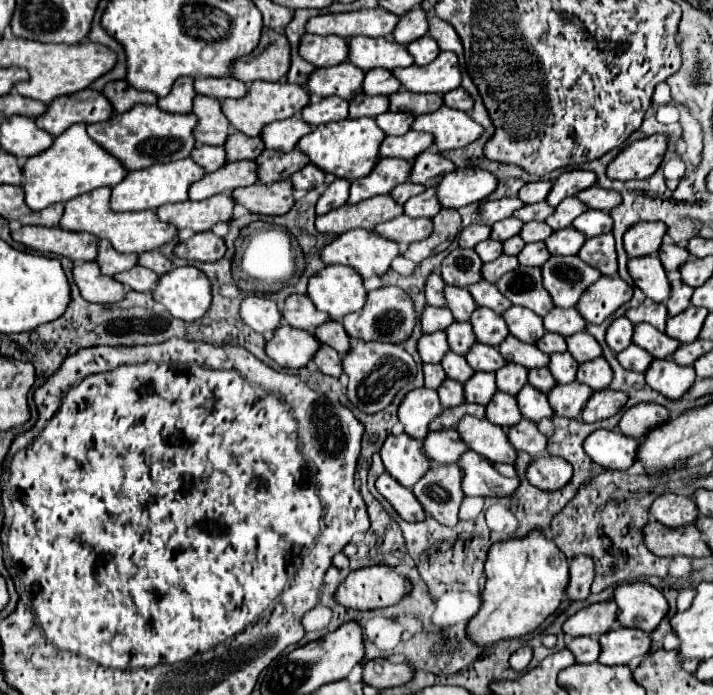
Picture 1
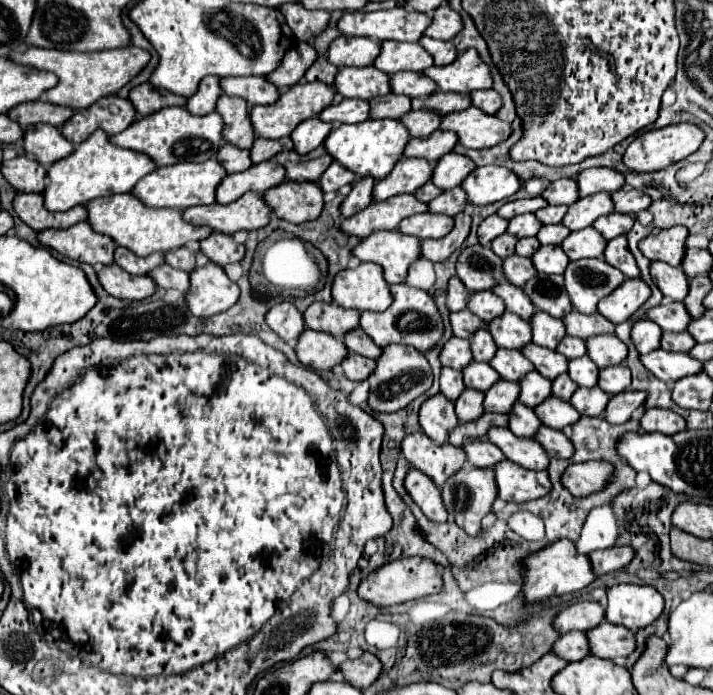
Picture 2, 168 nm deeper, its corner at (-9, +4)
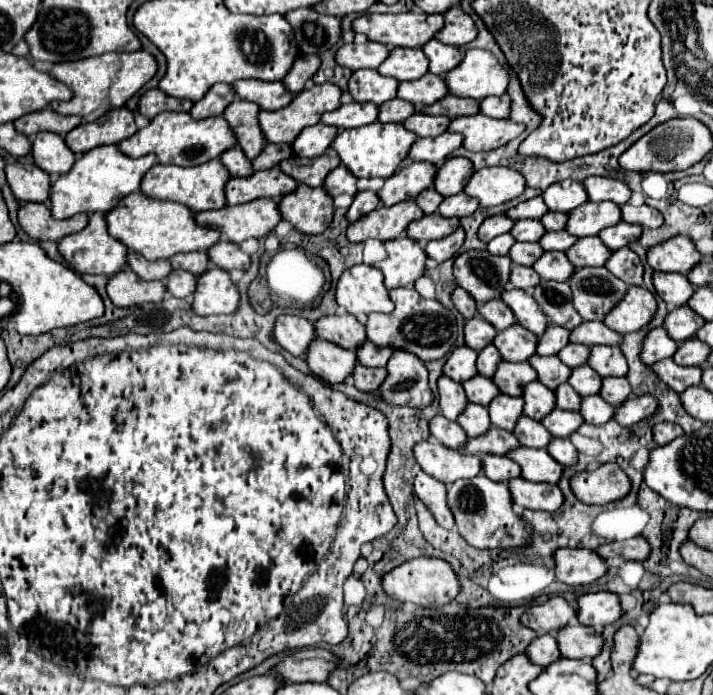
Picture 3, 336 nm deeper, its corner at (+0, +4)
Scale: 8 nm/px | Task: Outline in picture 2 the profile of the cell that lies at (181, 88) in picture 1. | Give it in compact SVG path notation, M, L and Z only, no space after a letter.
M206 76L200 80L198 90L186 100L186 110L190 114L210 114L216 108L216 100L222 96L222 90L218 88L218 76Z

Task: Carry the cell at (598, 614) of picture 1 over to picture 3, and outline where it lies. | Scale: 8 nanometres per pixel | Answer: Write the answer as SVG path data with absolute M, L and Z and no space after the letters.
M553 596L543 604L533 604L521 614L521 624L535 632L557 632L567 626L569 620L575 620L577 610L567 604L565 598Z

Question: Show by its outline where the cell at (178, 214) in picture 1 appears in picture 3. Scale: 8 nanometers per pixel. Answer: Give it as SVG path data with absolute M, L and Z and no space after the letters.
M253 200L241 206L225 206L221 210L207 210L197 214L197 222L217 228L223 238L243 242L249 238L267 236L281 222L281 212L275 200Z

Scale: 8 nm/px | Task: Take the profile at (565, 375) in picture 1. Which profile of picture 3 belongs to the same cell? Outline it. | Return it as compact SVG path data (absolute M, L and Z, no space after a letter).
M589 366L585 368L575 368L571 372L569 384L581 394L581 396L591 396L597 394L601 390L601 376L597 376L597 372Z

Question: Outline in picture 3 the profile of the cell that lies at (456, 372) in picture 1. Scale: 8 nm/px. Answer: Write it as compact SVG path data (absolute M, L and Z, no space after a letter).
M473 376L473 380L467 380L463 384L469 402L473 404L481 404L481 406L489 406L493 398L497 398L501 394L501 390L495 386L495 382L491 378L483 378L483 376Z

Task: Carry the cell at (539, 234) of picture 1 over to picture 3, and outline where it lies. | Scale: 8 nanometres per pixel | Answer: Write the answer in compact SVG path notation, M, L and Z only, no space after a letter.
M561 230L561 232L547 232L539 244L545 248L545 250L559 250L559 252L565 252L569 250L573 244L577 242L577 236Z

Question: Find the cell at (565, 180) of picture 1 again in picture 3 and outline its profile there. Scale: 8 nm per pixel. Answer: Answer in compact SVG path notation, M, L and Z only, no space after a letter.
M591 176L585 180L585 190L589 192L591 202L615 202L617 206L623 206L631 198L631 190L627 188L625 182L621 180L609 180L609 178L599 178Z

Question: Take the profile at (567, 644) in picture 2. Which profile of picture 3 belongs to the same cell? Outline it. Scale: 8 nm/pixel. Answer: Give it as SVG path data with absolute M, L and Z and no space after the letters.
M545 634L545 636L535 638L535 640L527 646L525 654L527 654L529 660L533 660L533 664L539 664L539 666L547 666L547 664L555 662L555 660L559 658L555 636Z

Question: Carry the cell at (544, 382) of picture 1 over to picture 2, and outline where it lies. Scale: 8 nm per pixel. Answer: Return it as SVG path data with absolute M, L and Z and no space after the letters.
M568 374L556 376L556 378L552 380L552 394L558 396L558 398L562 398L562 400L570 400L570 396L574 394L576 388L578 388L578 386L570 380Z

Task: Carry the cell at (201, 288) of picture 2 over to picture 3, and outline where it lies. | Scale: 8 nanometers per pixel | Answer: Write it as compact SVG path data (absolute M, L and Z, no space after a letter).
M211 266L205 276L197 278L197 292L193 294L193 310L199 316L235 314L239 310L239 290L229 272Z

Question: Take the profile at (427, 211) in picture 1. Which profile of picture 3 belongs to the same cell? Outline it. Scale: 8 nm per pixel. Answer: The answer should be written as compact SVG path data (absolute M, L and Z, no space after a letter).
M461 192L461 194L455 194L455 196L445 198L441 202L439 214L445 216L445 218L453 218L453 216L463 218L463 216L471 216L477 208L479 208L479 200L467 196L465 192Z

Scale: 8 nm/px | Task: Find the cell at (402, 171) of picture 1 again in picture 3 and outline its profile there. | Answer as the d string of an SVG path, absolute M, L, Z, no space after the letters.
M411 162L401 168L397 176L385 180L385 186L379 190L381 204L393 206L405 200L415 200L423 190L431 188L437 176L437 168L429 162Z

